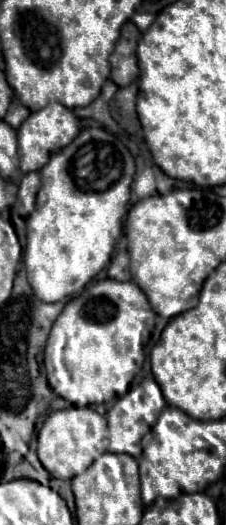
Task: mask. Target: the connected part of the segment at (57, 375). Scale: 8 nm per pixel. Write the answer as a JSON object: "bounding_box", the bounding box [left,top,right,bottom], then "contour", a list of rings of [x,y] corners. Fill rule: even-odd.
{"bounding_box":[45,280,156,406],"contour":[[[101,280],[89,284],[77,298],[73,298],[53,324],[53,330],[45,346],[45,370],[49,386],[61,398],[75,406],[89,406],[111,402],[129,390],[133,376],[141,370],[145,360],[145,344],[148,343],[155,325],[156,314],[147,302],[147,296],[135,282]]]}

